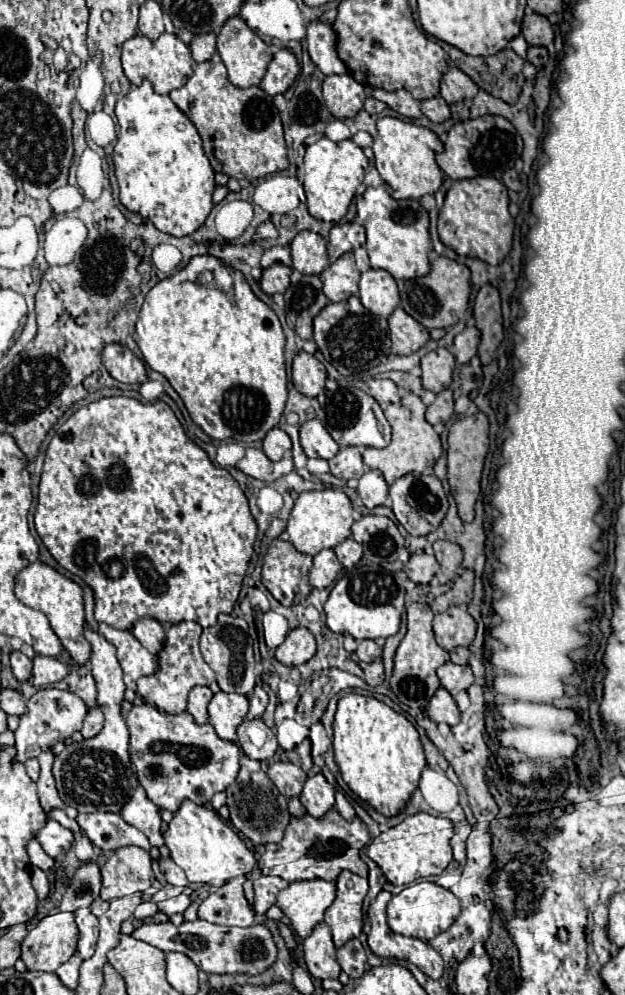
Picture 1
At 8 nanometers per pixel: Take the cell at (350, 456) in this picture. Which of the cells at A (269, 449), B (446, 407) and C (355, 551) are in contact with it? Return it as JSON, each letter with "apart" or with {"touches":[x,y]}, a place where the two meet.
{"A":"apart","B":"apart","C":"apart"}

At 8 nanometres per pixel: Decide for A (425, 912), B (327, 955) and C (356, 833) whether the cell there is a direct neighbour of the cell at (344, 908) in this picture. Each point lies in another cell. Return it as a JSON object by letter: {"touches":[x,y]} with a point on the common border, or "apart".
{"A":"apart","B":{"touches":[331,933]},"C":{"touches":[350,871]}}

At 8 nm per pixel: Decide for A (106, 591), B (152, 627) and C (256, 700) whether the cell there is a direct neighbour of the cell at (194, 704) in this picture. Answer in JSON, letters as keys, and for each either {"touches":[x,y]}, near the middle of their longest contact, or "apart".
{"A":"apart","B":"apart","C":"apart"}

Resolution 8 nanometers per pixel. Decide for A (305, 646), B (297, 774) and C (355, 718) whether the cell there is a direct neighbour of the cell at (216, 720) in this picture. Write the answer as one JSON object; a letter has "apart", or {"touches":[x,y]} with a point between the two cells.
{"A":"apart","B":"apart","C":"apart"}

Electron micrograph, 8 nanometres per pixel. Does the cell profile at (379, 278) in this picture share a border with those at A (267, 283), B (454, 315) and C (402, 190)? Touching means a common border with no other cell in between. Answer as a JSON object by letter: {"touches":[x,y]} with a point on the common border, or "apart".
{"A":"apart","B":{"touches":[398,293]},"C":"apart"}

